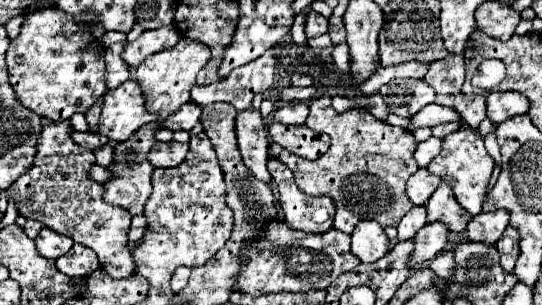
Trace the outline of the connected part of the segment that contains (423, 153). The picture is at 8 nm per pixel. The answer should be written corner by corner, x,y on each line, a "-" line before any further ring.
430,137
428,141
418,143
418,149
416,149
414,157
416,157
420,167
428,167
428,163
438,155
440,149
442,149
442,141
438,137

